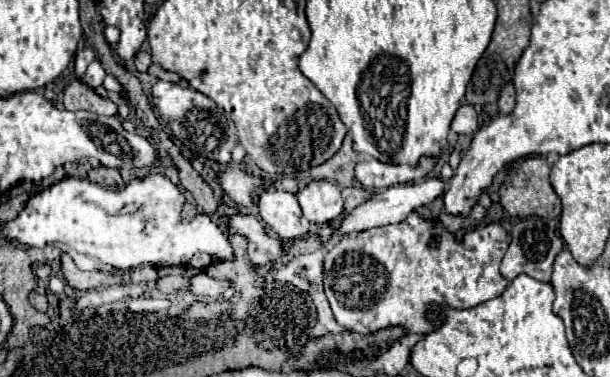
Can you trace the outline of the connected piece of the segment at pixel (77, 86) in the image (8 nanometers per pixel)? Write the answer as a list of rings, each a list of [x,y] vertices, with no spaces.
[[[72,80],[64,90],[64,108],[66,110],[90,110],[102,116],[114,116],[118,112],[112,100],[98,96],[82,80]]]

